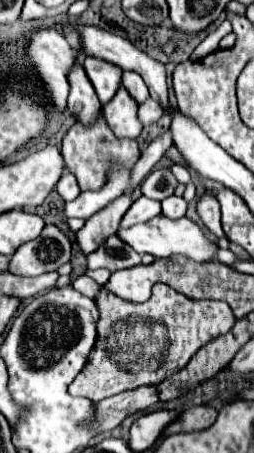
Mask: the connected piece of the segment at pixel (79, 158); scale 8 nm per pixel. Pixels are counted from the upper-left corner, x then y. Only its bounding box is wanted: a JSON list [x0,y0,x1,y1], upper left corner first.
[62,115,140,191]

